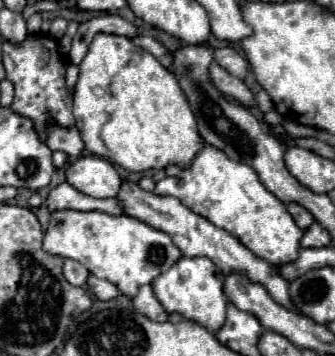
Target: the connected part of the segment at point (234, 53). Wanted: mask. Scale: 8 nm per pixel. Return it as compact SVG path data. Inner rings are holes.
M226 46L226 48L214 50L214 60L216 60L226 72L230 72L232 76L244 80L246 70L248 70L248 62L244 60L244 56L242 56L236 48Z

